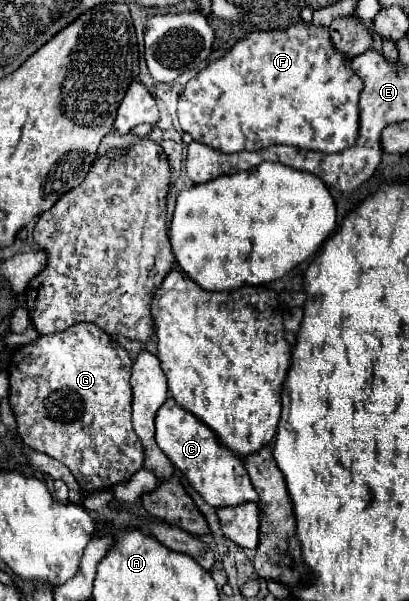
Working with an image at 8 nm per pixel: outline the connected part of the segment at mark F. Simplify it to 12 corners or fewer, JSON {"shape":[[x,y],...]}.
{"shape":[[328,27],[250,31],[190,79],[222,153],[358,139],[364,81]]}

